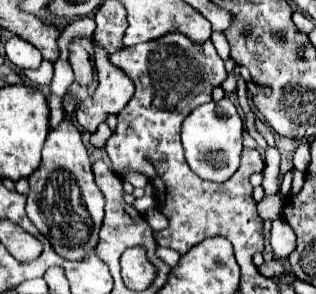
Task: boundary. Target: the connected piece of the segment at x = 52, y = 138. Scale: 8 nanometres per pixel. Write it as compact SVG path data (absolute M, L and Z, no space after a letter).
M67 116L61 124L49 130L41 166L29 178L27 194L27 216L39 228L39 232L51 242L55 252L67 260L81 260L95 252L99 242L99 228L103 220L103 194L93 182L91 160L83 146L81 132Z

